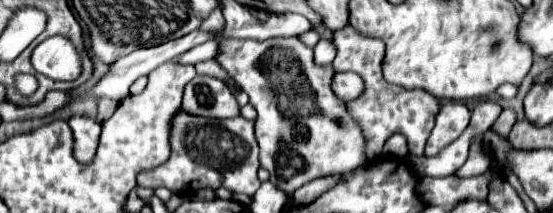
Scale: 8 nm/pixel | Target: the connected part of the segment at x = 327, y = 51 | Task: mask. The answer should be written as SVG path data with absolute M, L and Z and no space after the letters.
M320 39L320 43L314 47L314 61L320 65L330 65L332 59L336 55L336 47L332 45L332 41L326 41L326 39Z

